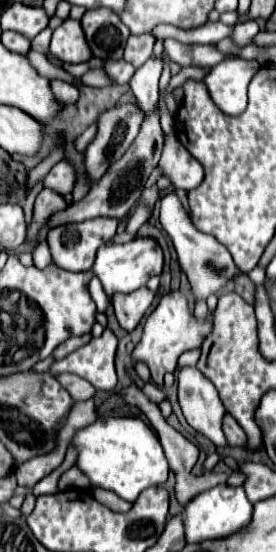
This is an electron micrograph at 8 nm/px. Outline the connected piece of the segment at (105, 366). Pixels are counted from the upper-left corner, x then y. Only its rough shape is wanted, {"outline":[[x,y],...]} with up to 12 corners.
{"outline":[[116,336],[100,338],[54,360],[48,372],[76,374],[112,392]]}

